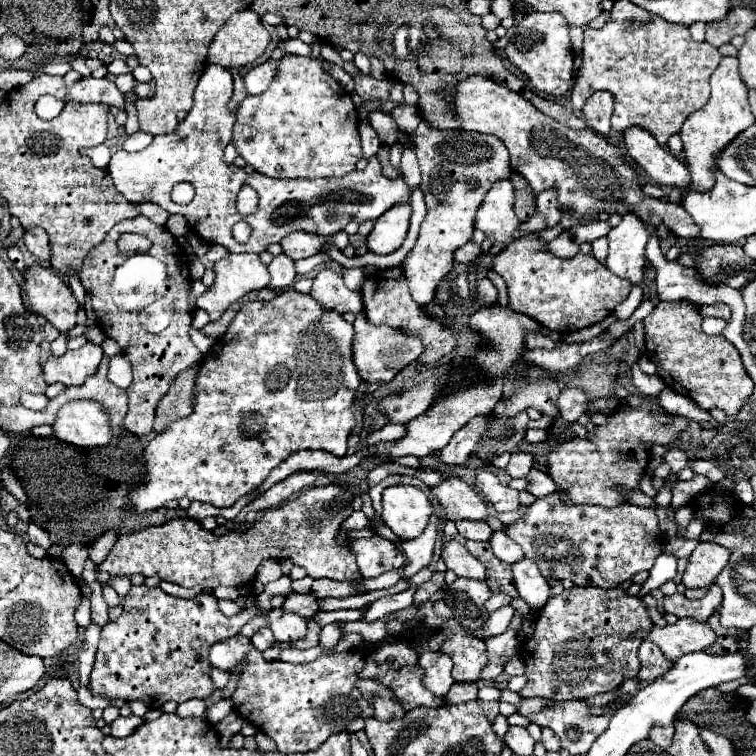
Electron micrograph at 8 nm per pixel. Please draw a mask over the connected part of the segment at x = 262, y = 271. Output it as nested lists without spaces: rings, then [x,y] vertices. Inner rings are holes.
[[[229,254],[227,258],[223,258],[215,264],[215,274],[217,274],[217,278],[215,278],[213,286],[209,286],[209,290],[197,298],[197,308],[205,310],[209,314],[211,322],[219,320],[221,314],[233,302],[241,300],[245,294],[249,294],[253,290],[269,288],[269,272],[267,272],[267,266],[259,260],[259,254]]]

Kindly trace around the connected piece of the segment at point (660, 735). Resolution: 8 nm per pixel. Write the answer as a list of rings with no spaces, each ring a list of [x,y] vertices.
[[[675,722],[665,724],[665,726],[655,724],[655,728],[651,728],[651,732],[649,732],[647,738],[651,738],[651,742],[659,744],[661,748],[669,748],[671,740],[673,740],[673,734],[675,734]]]

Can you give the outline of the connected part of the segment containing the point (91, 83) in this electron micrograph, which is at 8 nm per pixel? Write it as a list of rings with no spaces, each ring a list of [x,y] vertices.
[[[71,70],[65,76],[65,84],[69,88],[69,100],[75,102],[103,102],[103,104],[113,104],[123,110],[123,94],[117,90],[117,86],[103,78],[97,80],[93,76],[81,76],[79,72]]]

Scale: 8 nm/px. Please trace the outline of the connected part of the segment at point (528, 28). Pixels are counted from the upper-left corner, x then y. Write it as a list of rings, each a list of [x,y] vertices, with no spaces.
[[[529,12],[519,24],[507,30],[507,46],[505,56],[507,60],[529,78],[529,86],[533,90],[551,94],[555,98],[567,96],[573,86],[573,46],[569,38],[569,24],[567,20],[555,12]]]

